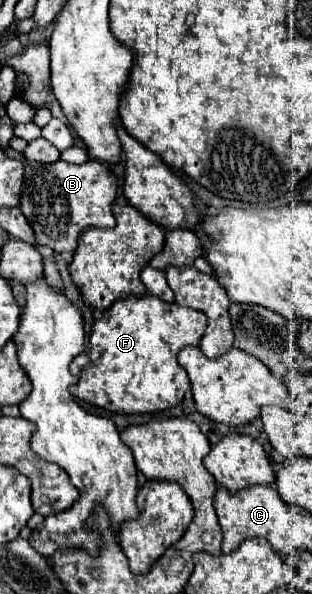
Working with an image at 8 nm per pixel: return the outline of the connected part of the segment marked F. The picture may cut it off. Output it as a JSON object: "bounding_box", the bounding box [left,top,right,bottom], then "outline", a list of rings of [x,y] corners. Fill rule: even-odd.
{"bounding_box":[70,294,205,414],"outline":[[[153,294],[129,296],[117,300],[93,324],[89,336],[91,348],[101,348],[99,358],[91,362],[83,352],[70,364],[72,374],[79,376],[71,394],[105,410],[123,414],[159,412],[179,404],[189,390],[189,376],[177,362],[183,346],[197,346],[205,330],[205,314],[201,310],[165,302]]]}

